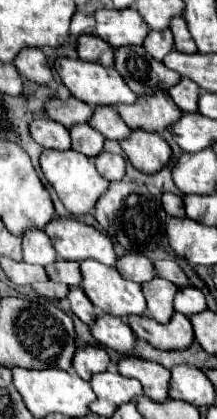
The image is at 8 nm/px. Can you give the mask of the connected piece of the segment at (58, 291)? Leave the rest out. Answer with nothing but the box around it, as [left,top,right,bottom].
[32,281,68,299]

